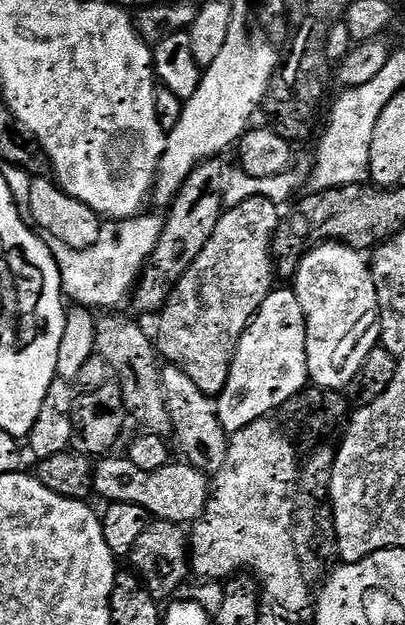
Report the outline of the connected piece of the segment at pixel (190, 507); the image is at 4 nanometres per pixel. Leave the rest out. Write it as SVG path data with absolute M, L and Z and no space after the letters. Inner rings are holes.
M103 456L93 466L93 490L108 503L124 502L145 508L152 519L161 522L194 524L207 508L209 478L186 461L175 460L157 472L144 472L125 456Z

